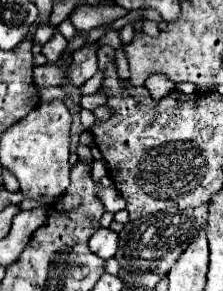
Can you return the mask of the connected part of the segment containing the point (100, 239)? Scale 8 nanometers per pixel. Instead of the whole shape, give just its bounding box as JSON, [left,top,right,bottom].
[88,228,118,260]

